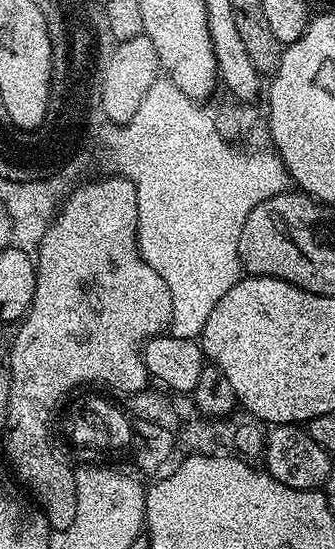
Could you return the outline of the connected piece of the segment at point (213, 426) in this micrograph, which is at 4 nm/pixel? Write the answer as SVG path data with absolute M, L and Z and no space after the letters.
M146 389L134 396L132 406L132 423L136 426L136 439L142 444L142 465L139 470L146 473L148 470L156 471L159 467L171 469L180 464L190 455L231 455L245 461L252 461L263 452L266 438L265 424L259 419L249 415L243 409L237 409L223 417L209 417L196 408L191 398L184 393L169 393L164 389Z

